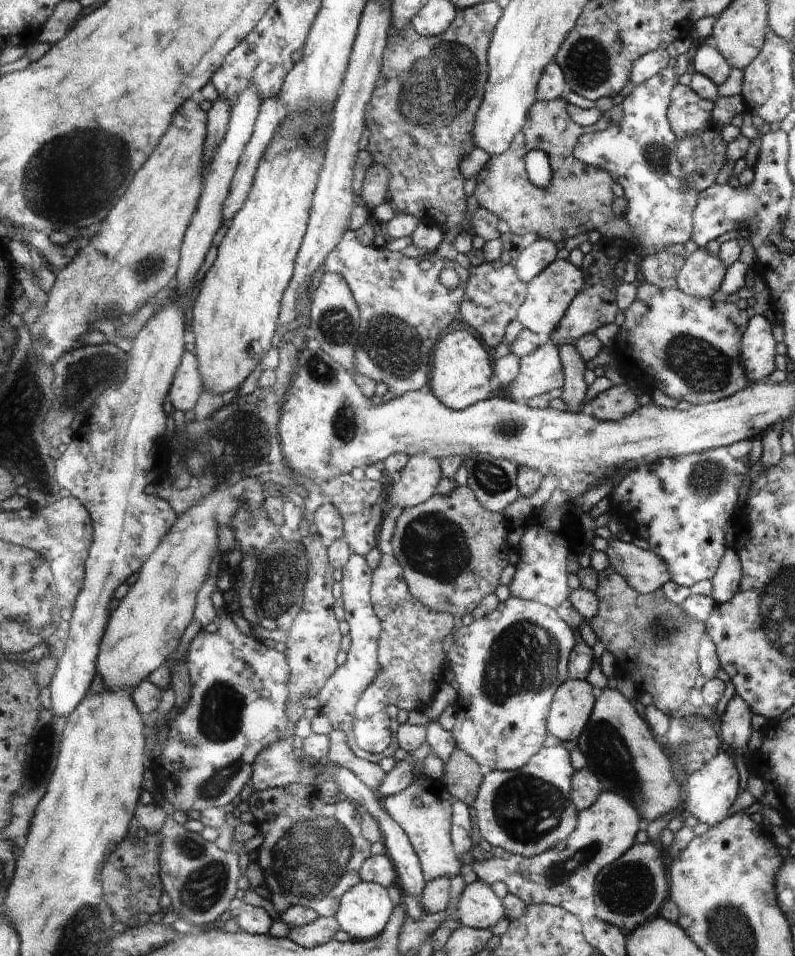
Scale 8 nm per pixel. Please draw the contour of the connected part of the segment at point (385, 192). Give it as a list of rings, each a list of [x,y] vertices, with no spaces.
[[[373,164],[367,170],[367,178],[361,188],[359,204],[369,208],[369,212],[371,212],[379,204],[387,204],[387,202],[389,202],[389,172],[383,166]]]

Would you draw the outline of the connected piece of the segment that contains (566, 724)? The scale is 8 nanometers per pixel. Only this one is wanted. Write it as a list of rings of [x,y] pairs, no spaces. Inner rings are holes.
[[[565,680],[553,696],[549,734],[561,742],[575,742],[589,724],[589,712],[593,712],[591,686],[585,680]]]

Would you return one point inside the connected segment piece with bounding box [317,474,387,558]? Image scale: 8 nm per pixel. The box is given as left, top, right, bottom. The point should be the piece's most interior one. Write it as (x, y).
(360, 503)

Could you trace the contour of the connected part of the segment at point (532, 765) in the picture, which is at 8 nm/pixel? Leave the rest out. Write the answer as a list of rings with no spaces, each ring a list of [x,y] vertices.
[[[563,744],[555,748],[543,748],[525,768],[519,768],[515,772],[501,772],[495,770],[485,776],[485,784],[481,786],[481,796],[477,798],[477,804],[473,806],[477,810],[477,824],[481,830],[481,838],[489,842],[493,848],[501,848],[515,856],[539,856],[543,852],[549,852],[557,844],[567,844],[565,838],[571,836],[577,828],[577,812],[571,804],[571,776],[573,768],[569,764],[569,754]]]

